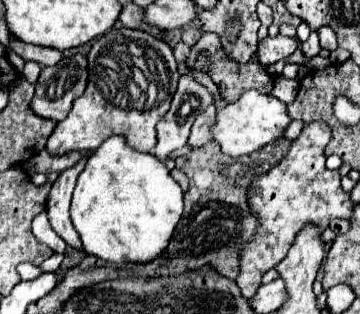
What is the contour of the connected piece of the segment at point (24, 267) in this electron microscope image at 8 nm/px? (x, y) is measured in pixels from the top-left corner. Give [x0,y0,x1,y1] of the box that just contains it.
[17,262,43,281]

